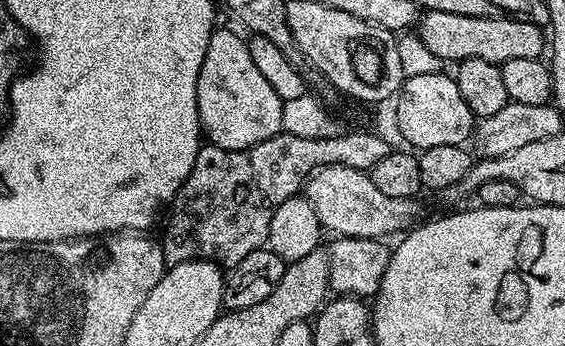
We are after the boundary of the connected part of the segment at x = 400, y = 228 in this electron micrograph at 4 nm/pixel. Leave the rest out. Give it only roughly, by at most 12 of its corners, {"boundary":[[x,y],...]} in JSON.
{"boundary":[[344,165],[311,173],[307,202],[335,237],[376,240],[419,223],[417,199],[388,198]]}

